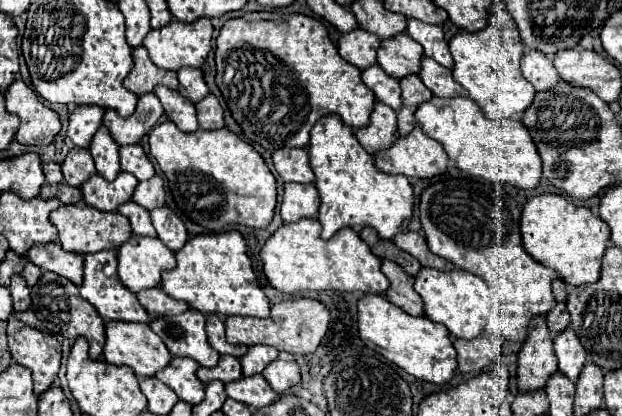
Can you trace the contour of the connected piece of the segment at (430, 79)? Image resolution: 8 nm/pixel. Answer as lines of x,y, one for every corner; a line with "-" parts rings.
424,57
420,65
420,79
422,83
436,95
436,97
458,97
462,95
462,87
454,81
450,69
436,63
432,57

